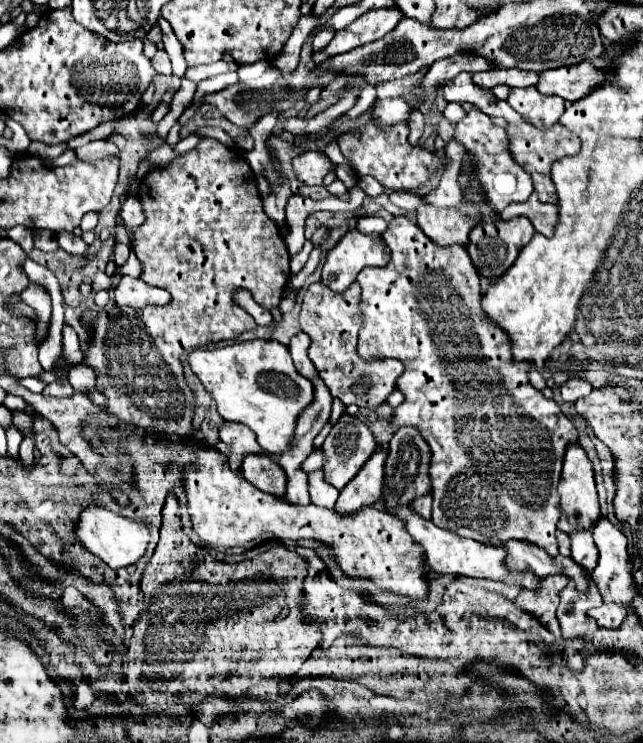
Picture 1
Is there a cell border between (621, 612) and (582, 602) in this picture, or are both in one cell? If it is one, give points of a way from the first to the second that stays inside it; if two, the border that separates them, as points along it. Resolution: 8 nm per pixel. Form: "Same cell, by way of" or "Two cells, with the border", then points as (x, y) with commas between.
Two cells, with the border (598, 628), (597, 622), (589, 615), (589, 612), (592, 611), (594, 608), (601, 607), (601, 605), (604, 604)

